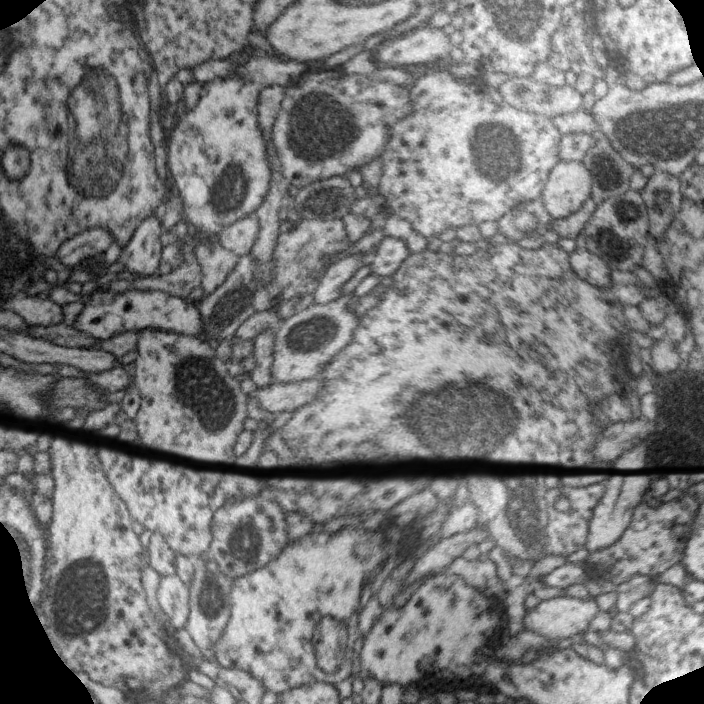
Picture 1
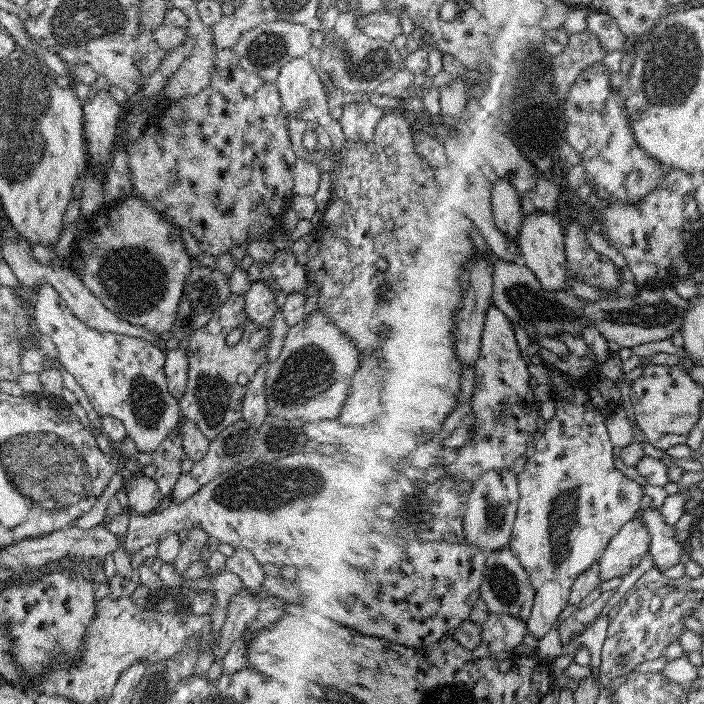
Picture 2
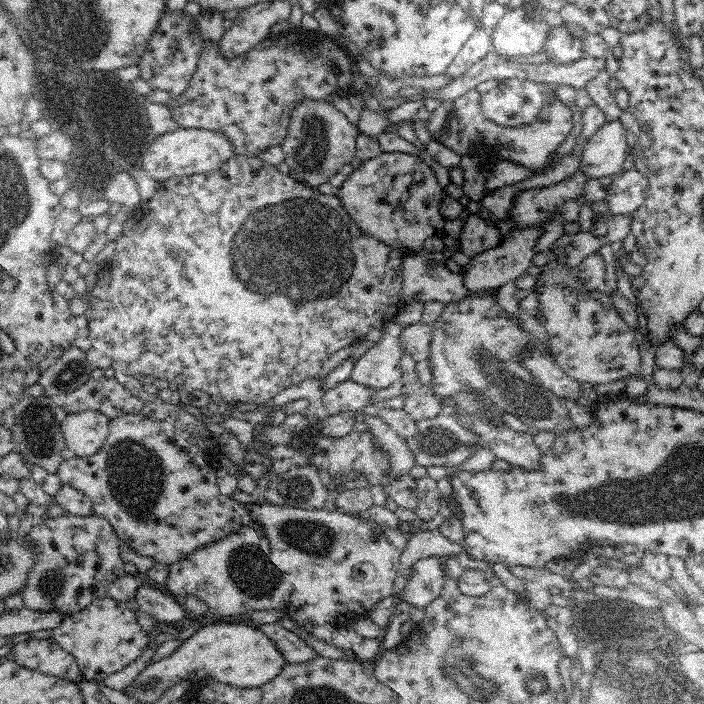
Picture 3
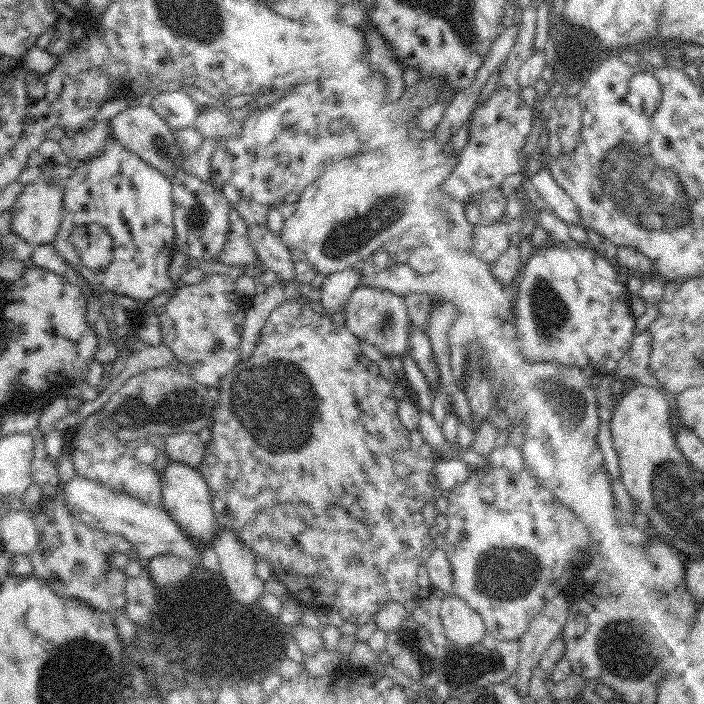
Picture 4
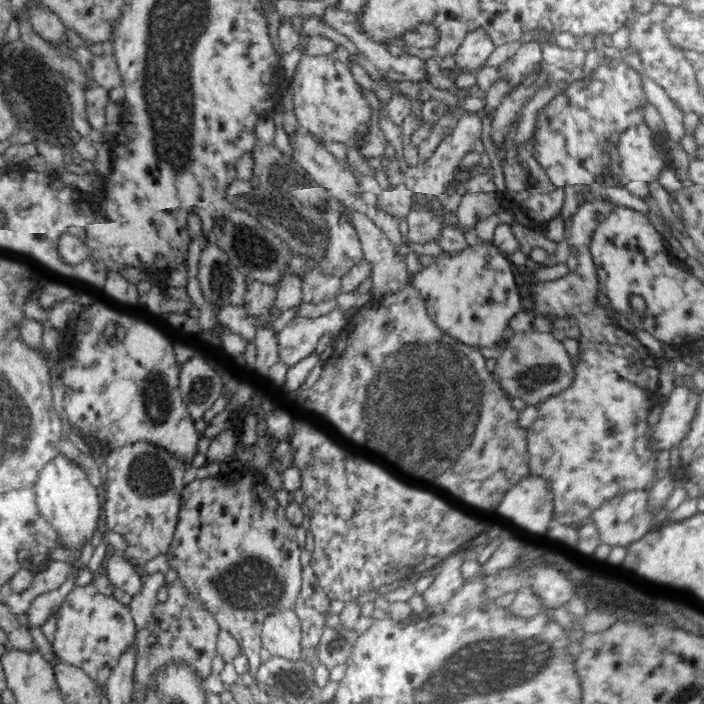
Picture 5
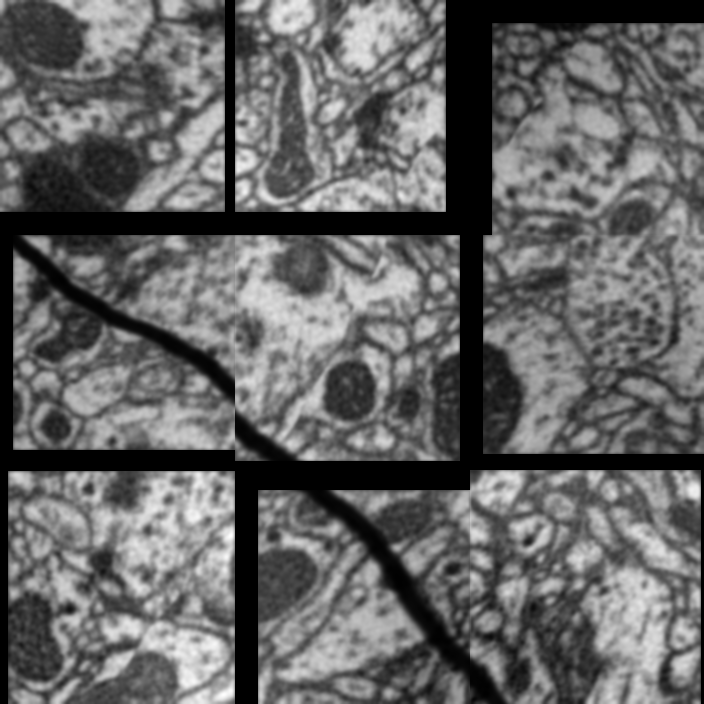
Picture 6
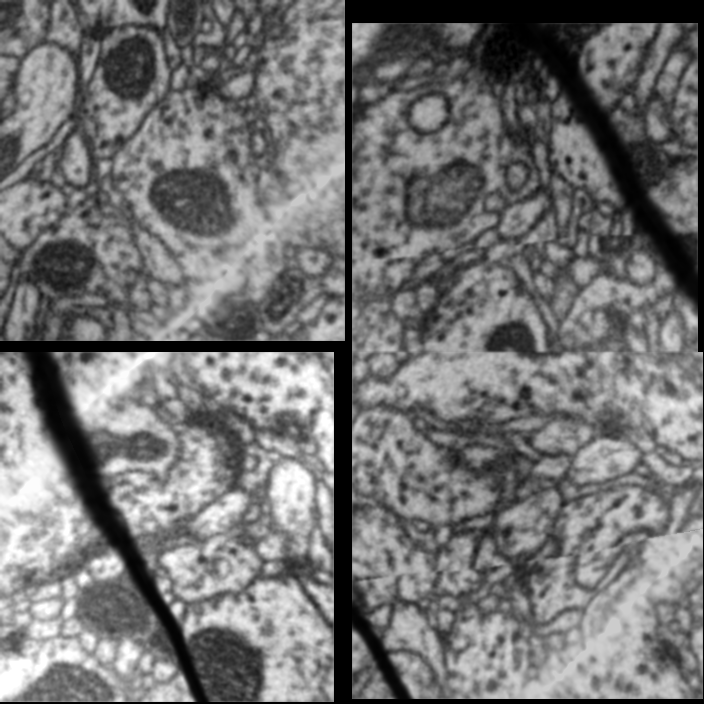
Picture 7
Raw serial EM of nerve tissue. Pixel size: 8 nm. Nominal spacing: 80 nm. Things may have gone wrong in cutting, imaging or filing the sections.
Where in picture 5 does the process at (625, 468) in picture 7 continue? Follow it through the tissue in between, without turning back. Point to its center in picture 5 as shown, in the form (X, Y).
(528, 56)

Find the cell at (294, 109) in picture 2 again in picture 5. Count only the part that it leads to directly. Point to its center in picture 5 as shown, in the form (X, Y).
(281, 633)

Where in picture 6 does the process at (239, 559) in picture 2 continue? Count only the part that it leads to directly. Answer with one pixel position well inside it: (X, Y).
(614, 403)

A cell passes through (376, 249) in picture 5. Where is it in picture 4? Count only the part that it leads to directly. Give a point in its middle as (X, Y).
(278, 293)

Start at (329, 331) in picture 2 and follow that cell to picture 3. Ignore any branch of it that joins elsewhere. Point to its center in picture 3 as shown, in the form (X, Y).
(381, 366)

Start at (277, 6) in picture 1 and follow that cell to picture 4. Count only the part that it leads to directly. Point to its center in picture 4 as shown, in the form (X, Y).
(700, 456)

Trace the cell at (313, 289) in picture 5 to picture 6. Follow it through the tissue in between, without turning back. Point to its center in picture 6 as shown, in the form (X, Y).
(396, 338)

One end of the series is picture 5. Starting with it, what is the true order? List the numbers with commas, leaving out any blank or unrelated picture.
5, 3, 7, 4, 1, 6, 2

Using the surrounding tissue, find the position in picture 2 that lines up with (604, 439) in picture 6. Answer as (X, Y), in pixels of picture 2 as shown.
(219, 581)

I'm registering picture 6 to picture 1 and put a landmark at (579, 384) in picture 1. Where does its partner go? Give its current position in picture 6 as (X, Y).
(196, 260)

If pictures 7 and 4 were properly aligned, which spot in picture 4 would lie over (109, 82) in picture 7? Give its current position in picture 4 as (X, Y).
(574, 426)

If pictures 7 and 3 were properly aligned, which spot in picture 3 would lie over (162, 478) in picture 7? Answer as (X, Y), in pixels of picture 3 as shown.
(275, 100)

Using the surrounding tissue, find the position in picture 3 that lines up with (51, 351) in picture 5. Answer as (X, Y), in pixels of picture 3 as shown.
(354, 632)

